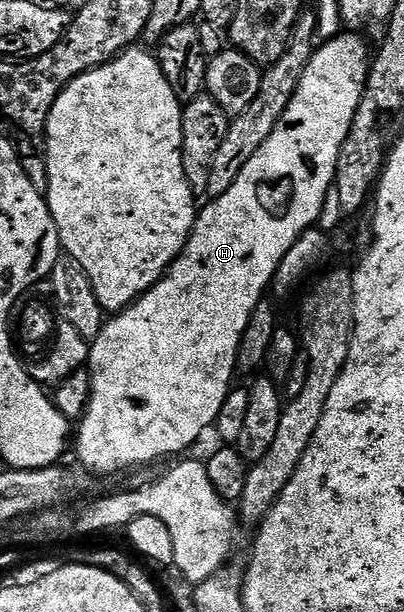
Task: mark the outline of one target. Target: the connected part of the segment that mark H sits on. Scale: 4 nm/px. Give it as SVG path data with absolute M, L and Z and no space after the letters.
M345 34L349 35L337 35L334 39L327 40L322 47L320 44L314 50L311 61L305 66L303 77L295 89L295 97L291 97L291 105L287 105L279 125L275 125L271 137L267 137L267 141L263 141L263 145L259 145L255 157L251 157L251 161L247 161L247 165L243 165L243 173L239 173L239 177L235 177L231 189L227 189L227 193L216 196L209 201L213 203L207 204L206 207L204 204L198 210L197 220L193 222L193 234L190 235L187 245L181 250L179 258L166 271L165 276L147 294L139 296L125 310L116 312L106 322L99 337L92 340L87 360L87 370L91 377L89 408L86 409L84 417L79 420L78 427L81 428L78 431L76 428L75 431L77 455L81 458L82 465L80 464L80 466L86 472L89 470L94 471L97 475L117 475L120 471L127 470L128 467L141 467L144 463L153 463L156 459L167 458L168 455L178 454L177 456L180 456L185 453L180 453L180 451L187 450L208 427L210 430L216 424L219 409L223 409L223 401L235 383L233 375L235 376L237 371L239 341L243 337L243 329L247 329L247 321L251 321L251 313L255 309L255 305L259 305L263 301L264 295L261 294L276 280L279 265L283 261L283 257L287 257L291 245L295 245L295 241L299 241L302 233L310 230L316 224L313 222L320 217L321 210L325 207L325 198L328 195L330 198L331 192L334 190L333 178L339 165L341 146L343 141L347 141L347 133L351 129L351 121L359 109L359 101L365 92L365 82L371 66L371 47L369 51L368 45L357 36L360 34Z

